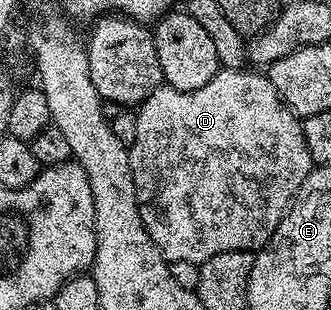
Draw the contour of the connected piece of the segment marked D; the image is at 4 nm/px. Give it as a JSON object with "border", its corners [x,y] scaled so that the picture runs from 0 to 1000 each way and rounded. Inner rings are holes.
{"border":[[[668,223],[653,232],[610,287],[583,294],[541,294],[505,274],[486,274],[441,313],[441,326],[420,335],[408,361],[414,377],[414,429],[405,461],[387,477],[393,506],[393,558],[405,571],[405,610],[411,613],[411,645],[423,652],[423,697],[429,726],[441,752],[453,752],[453,777],[477,790],[489,829],[511,848],[526,842],[574,842],[595,855],[634,842],[659,816],[686,810],[758,810],[779,813],[789,797],[804,794],[819,758],[837,739],[855,694],[867,687],[882,642],[903,616],[903,603],[927,577],[927,565],[946,552],[949,529],[937,506],[937,481],[924,468],[918,439],[918,400],[909,374],[879,358],[858,335],[846,303],[828,287],[828,274],[810,258],[807,239],[770,242],[761,223],[728,223],[695,229]]]}

